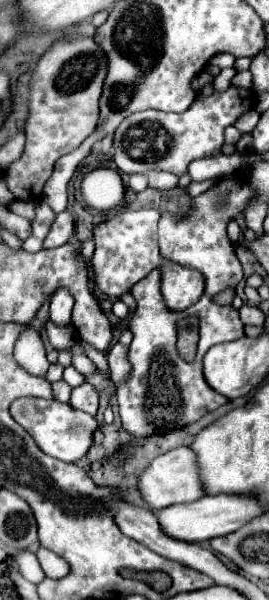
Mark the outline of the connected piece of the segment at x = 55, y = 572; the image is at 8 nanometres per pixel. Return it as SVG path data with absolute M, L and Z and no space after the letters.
M39 546L39 550L37 550L37 560L39 560L45 576L49 576L49 578L63 578L70 571L65 558L61 558L59 554L55 554L53 550L47 550L43 546Z

